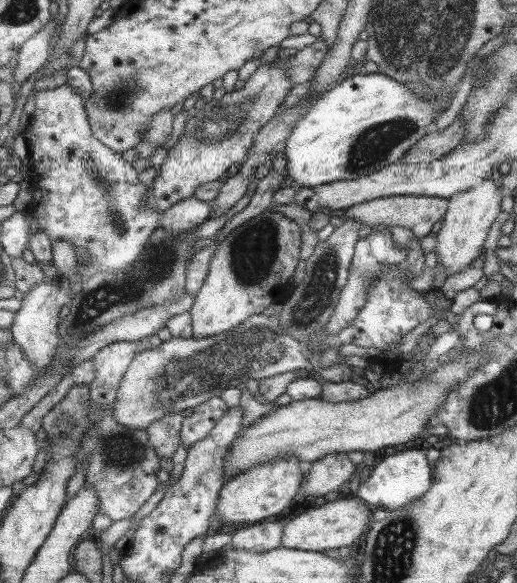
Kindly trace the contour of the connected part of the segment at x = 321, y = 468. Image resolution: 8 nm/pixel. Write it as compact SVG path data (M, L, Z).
M345 453L331 454L305 467L305 485L301 487L303 496L307 497L305 503L311 502L317 497L324 497L327 493L339 489L343 483L347 483L351 479L351 475L355 471L355 465L347 457L348 455Z

